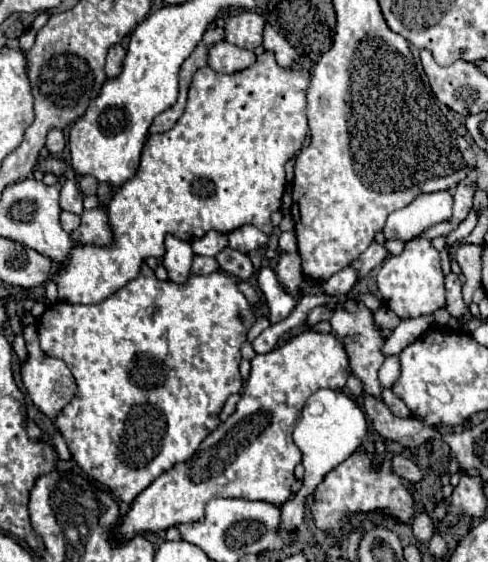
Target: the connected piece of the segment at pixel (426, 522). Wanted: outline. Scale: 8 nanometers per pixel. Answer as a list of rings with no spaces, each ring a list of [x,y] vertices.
[[[421,513],[413,519],[413,533],[419,541],[427,541],[433,535],[433,521],[427,513]]]

